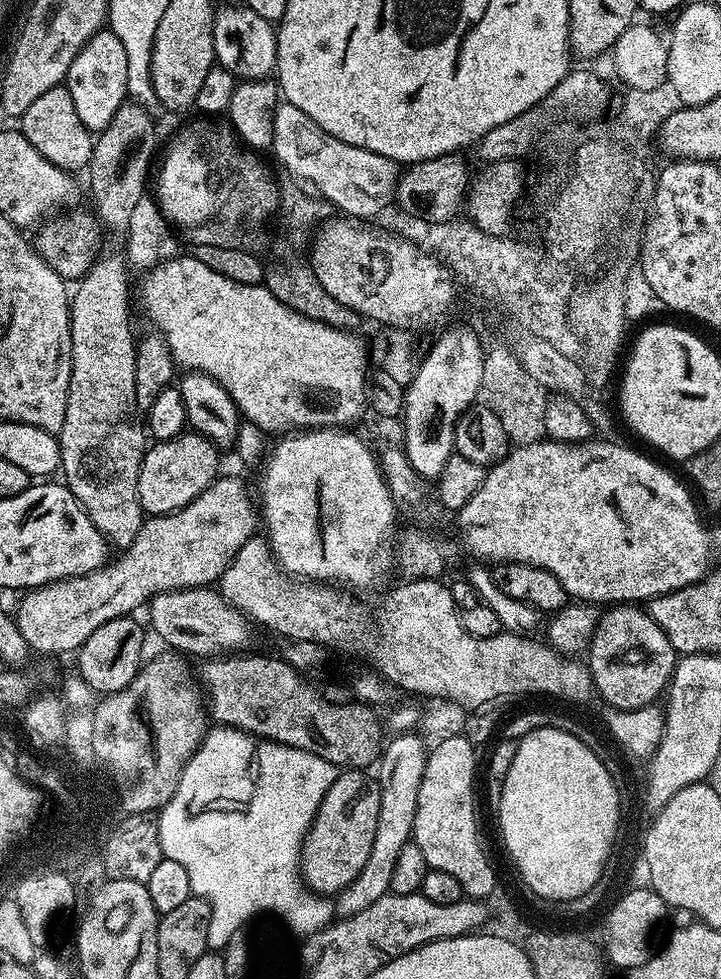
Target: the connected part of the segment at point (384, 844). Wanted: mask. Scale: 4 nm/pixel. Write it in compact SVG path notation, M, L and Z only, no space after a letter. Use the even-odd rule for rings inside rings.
M409 730L393 735L392 741L385 743L382 755L378 760L378 783L380 786L380 805L378 806L378 830L374 830L374 846L370 846L370 858L366 858L366 866L358 870L358 878L350 882L335 897L336 916L343 918L358 914L358 910L366 910L378 898L390 893L390 877L394 874L394 862L402 846L413 839L412 827L414 814L418 810L418 790L422 786L422 774L426 774L429 745L419 736L419 731Z

